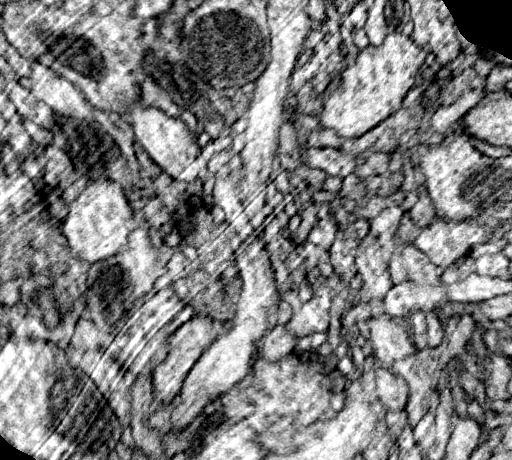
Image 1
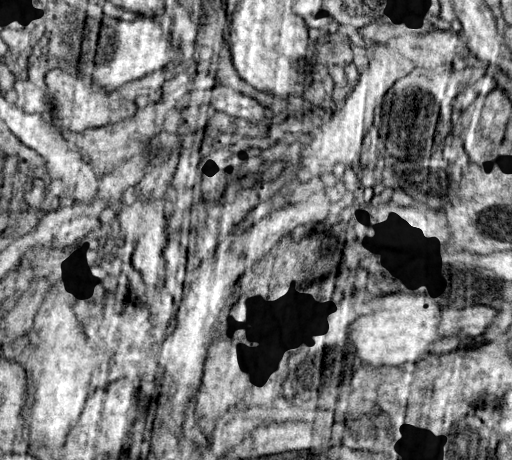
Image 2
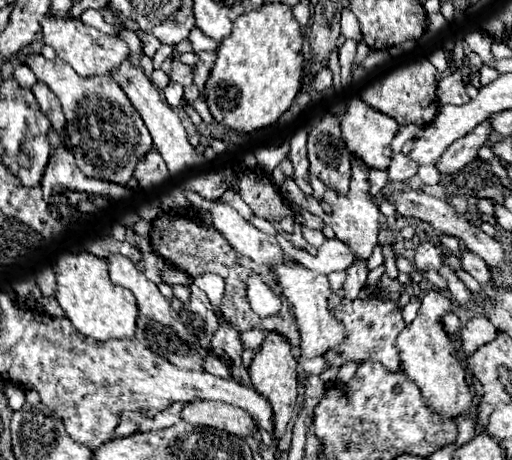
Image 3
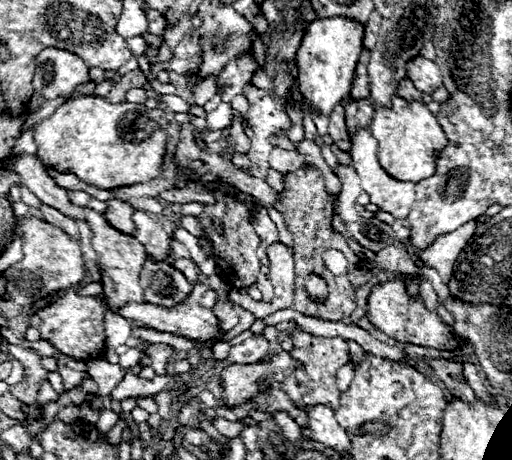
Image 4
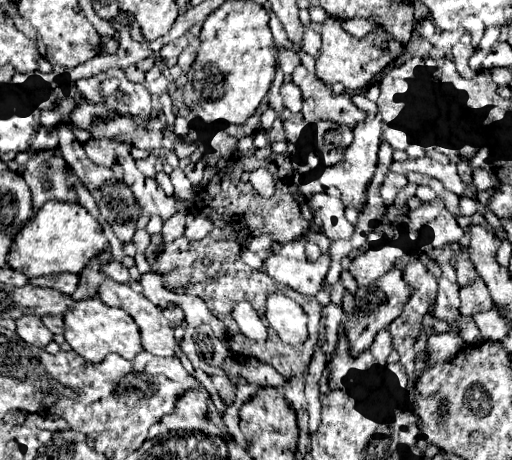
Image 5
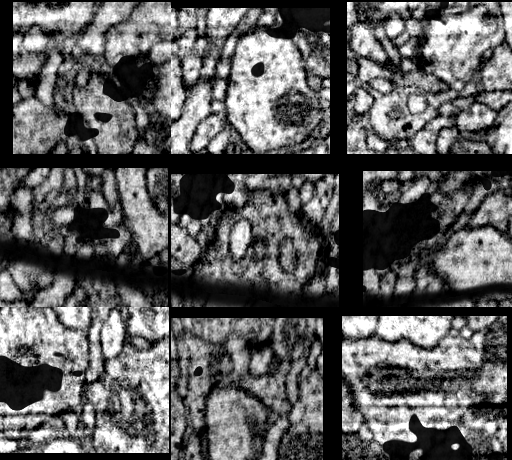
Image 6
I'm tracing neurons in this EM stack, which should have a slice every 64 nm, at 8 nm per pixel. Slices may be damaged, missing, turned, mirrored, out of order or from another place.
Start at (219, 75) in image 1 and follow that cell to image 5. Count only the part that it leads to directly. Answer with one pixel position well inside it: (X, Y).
(83, 118)

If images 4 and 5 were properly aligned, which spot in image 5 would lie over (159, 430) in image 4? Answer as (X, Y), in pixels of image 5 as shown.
(481, 238)

